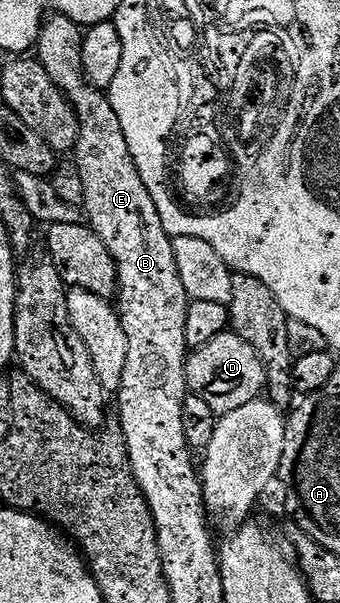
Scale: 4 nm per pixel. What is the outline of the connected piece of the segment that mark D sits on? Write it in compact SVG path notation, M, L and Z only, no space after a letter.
M234 331L221 335L213 335L209 343L201 343L201 347L190 350L185 367L187 388L192 394L204 397L207 401L223 401L231 397L235 405L244 405L250 401L258 401L264 396L267 387L267 368L263 366L261 355L238 337Z

